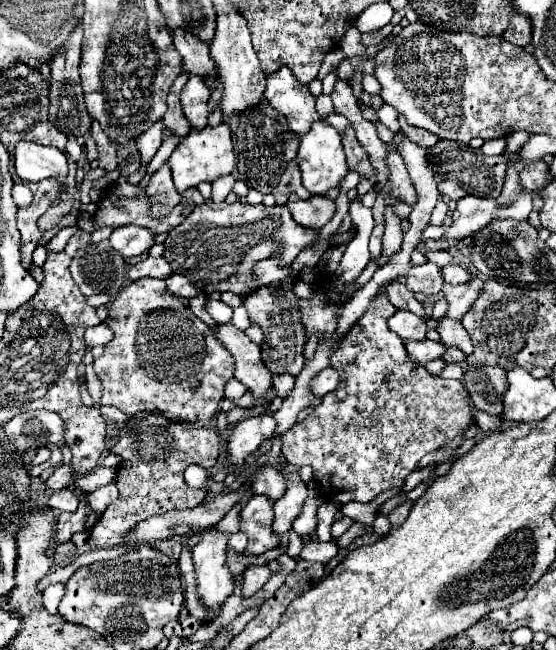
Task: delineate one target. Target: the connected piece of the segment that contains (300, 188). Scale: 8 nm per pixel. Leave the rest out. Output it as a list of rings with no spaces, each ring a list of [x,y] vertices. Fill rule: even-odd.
[[[296,161],[294,163],[288,163],[288,167],[286,167],[282,179],[280,179],[280,183],[272,191],[272,195],[276,197],[276,203],[278,205],[286,205],[290,193],[296,193],[300,199],[308,199],[310,197],[310,193],[304,189],[304,185],[300,181],[300,169],[298,169],[298,163]]]

